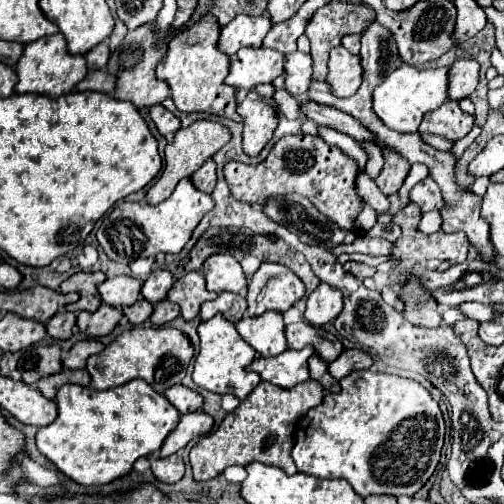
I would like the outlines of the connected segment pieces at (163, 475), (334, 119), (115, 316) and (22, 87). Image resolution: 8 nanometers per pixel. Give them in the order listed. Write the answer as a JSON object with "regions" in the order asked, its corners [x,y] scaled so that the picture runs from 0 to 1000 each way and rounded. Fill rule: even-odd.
{"regions":[[[[351,901],[331,905],[331,909],[296,905],[296,917],[300,917],[300,933],[304,933],[308,948],[319,952],[319,956],[331,956],[331,960],[343,960],[343,956],[359,952],[359,944],[367,937],[363,913]]],[[[597,198],[597,218],[617,234],[625,238],[629,246],[637,250],[657,250],[673,262],[685,262],[692,266],[696,274],[704,278],[744,278],[744,270],[720,254],[704,234],[696,234],[692,226],[669,218],[669,214],[657,214],[657,210],[637,210],[629,202],[613,202],[613,198]]],[[[200,603],[192,619],[161,619],[153,631],[153,647],[161,659],[169,659],[181,671],[216,663],[232,639],[240,635],[240,619],[216,603]]],[[[121,63],[109,71],[85,71],[85,79],[73,79],[69,87],[54,87],[30,135],[38,155],[30,183],[69,183],[89,190],[121,190],[129,183],[141,183],[173,147],[169,111],[137,107],[133,79]]]]}

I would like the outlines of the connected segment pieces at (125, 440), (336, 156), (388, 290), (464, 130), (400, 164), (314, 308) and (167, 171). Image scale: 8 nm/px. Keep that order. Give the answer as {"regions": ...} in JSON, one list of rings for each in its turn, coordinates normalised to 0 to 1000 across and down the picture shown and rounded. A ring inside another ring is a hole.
{"regions":[[[[260,754],[216,774],[129,762],[113,774],[113,829],[73,853],[73,889],[117,937],[161,964],[200,964],[260,937],[276,905],[315,893],[331,861],[355,841],[355,817],[288,754]]],[[[565,270],[558,274],[534,302],[530,317],[510,329],[478,325],[478,321],[450,321],[442,333],[446,357],[458,373],[458,385],[470,397],[490,405],[530,405],[538,389],[569,389],[569,385],[597,385],[617,397],[617,405],[645,425],[653,437],[673,444],[685,456],[696,456],[704,433],[720,417],[720,393],[708,385],[704,349],[708,325],[700,313],[681,306],[673,294],[653,290],[633,270]]],[[[764,567],[758,571],[756,587],[768,603],[784,611],[788,617],[798,619],[804,613],[800,597],[774,567]]],[[[887,198],[875,214],[855,218],[847,222],[847,230],[839,230],[831,258],[855,258],[859,266],[871,266],[871,270],[883,270],[887,278],[907,282],[935,262],[938,246],[942,246],[942,234],[935,226],[919,222],[907,202]]],[[[760,294],[760,313],[764,313],[764,325],[744,361],[760,377],[760,385],[772,389],[796,373],[815,325],[808,317],[800,317],[800,310],[784,306],[776,294]]],[[[633,563],[613,587],[609,587],[609,611],[605,611],[605,635],[621,647],[641,647],[673,627],[681,611],[681,587],[669,571],[657,571],[653,563]]],[[[391,238],[391,242],[383,242],[379,250],[351,258],[347,270],[343,270],[343,278],[327,290],[327,333],[323,333],[319,349],[312,353],[312,361],[296,373],[296,381],[292,381],[292,401],[296,401],[296,405],[315,405],[315,401],[323,401],[327,393],[335,393],[355,357],[383,349],[383,341],[395,337],[399,325],[403,325],[411,313],[419,313],[419,310],[423,310],[438,290],[446,290],[454,278],[458,278],[454,254],[442,250],[442,246],[435,246],[435,242],[423,242],[423,238]]]]}

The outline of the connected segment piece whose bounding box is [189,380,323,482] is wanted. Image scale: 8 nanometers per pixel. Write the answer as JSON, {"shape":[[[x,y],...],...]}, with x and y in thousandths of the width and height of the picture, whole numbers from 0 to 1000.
{"shape":[[[605,754],[585,770],[554,770],[538,758],[518,758],[478,802],[454,821],[438,845],[403,865],[375,901],[387,952],[419,952],[435,944],[450,925],[490,925],[498,917],[522,917],[550,925],[569,940],[585,940],[585,917],[577,913],[577,889],[585,881],[585,841],[629,802],[637,802],[641,766],[625,754]]]}

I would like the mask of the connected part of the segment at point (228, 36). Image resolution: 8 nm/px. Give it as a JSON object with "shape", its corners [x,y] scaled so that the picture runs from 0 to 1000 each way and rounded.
{"shape":[[[530,28],[522,32],[466,32],[454,48],[442,52],[435,95],[462,111],[482,91],[518,91],[522,75],[530,71],[538,56],[538,40],[530,40]]]}

